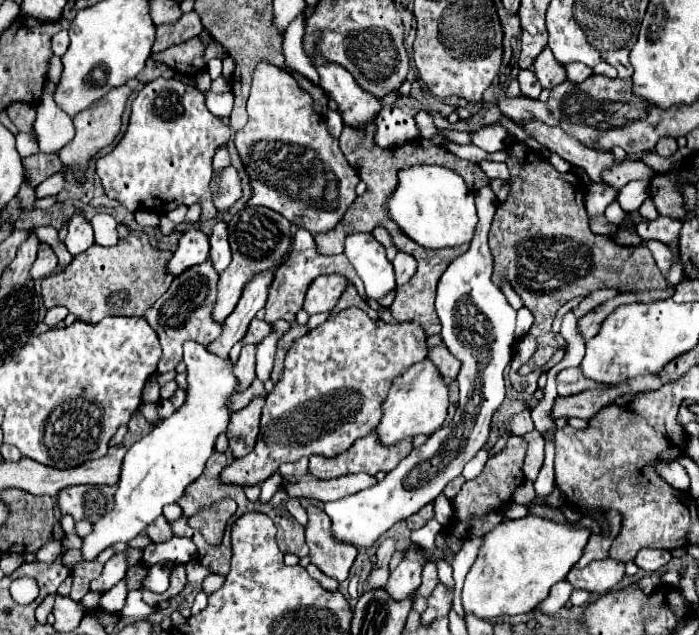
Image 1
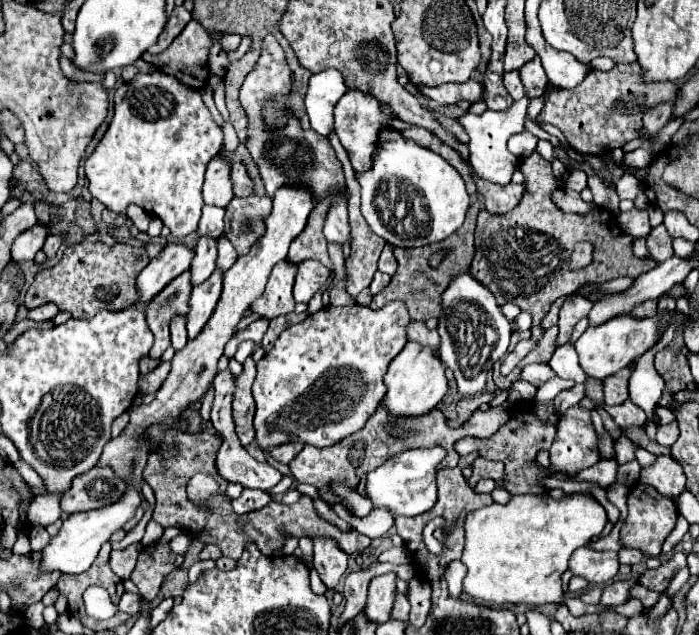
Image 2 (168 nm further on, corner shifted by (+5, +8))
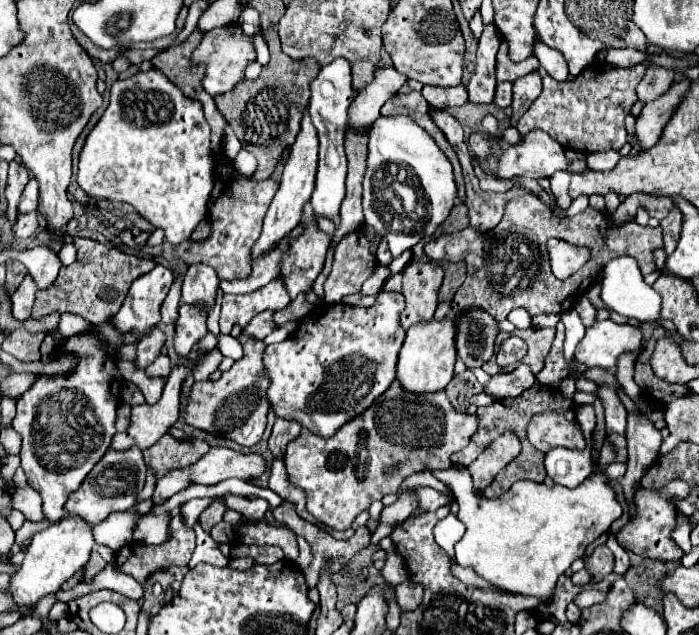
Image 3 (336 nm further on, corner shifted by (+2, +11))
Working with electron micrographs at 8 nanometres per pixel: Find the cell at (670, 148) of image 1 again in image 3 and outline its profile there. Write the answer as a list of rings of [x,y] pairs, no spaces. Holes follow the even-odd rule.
[[[652,66],[644,74],[644,80],[640,80],[640,84],[636,86],[638,98],[644,102],[652,102],[656,100],[656,96],[662,96],[670,88],[672,82],[674,82],[672,70],[662,68],[662,66]]]

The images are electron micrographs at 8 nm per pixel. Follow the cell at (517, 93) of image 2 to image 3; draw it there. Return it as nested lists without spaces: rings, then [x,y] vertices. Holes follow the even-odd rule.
[[[498,82],[494,104],[504,110],[504,108],[510,106],[510,102],[512,102],[512,82]]]

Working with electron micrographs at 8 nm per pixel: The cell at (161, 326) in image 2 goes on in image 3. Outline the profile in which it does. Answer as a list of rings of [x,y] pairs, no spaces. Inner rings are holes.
[[[154,328],[152,332],[148,332],[138,344],[136,344],[136,368],[144,370],[148,364],[154,362],[154,358],[160,354],[160,346],[164,344],[164,332]]]

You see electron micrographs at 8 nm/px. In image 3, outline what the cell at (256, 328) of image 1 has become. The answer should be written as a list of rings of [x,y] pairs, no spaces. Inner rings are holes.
[[[266,310],[266,312],[260,312],[256,318],[252,318],[252,322],[244,328],[244,332],[242,332],[242,336],[240,336],[238,340],[240,340],[242,344],[246,342],[248,336],[254,336],[254,338],[258,338],[258,340],[264,340],[272,330],[276,330],[276,324],[274,324],[274,320],[272,320],[272,312]]]

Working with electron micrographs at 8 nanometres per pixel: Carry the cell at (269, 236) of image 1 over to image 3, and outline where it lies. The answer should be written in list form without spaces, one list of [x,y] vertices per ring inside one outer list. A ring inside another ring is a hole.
[[[180,304],[176,332],[174,332],[174,350],[180,358],[186,358],[192,346],[206,334],[206,312],[198,306]]]

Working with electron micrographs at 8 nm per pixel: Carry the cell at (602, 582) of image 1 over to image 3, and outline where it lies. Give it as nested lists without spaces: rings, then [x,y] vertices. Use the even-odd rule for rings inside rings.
[[[606,544],[598,546],[590,558],[584,558],[584,562],[586,562],[586,570],[592,576],[608,576],[614,570],[614,556]]]

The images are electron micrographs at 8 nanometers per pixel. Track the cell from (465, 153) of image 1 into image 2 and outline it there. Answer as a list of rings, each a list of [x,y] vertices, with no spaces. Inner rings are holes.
[[[347,89],[345,95],[339,99],[337,107],[335,107],[335,133],[339,135],[343,147],[349,153],[351,165],[355,171],[367,171],[372,168],[372,155],[377,145],[377,131],[381,125],[391,125],[395,130],[401,131],[405,128],[410,128],[412,125],[403,122],[399,119],[393,121],[385,119],[379,111],[379,103],[370,94],[365,94],[359,90]],[[373,131],[373,135],[371,135]],[[369,133],[369,135],[363,135]]]

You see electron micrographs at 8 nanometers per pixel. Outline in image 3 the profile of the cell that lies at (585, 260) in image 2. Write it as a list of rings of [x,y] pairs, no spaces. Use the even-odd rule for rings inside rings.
[[[548,240],[546,250],[550,256],[550,266],[556,278],[570,278],[588,262],[588,248],[570,246],[564,240]]]

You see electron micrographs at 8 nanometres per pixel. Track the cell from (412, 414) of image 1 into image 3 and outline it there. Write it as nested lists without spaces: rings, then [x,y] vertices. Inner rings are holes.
[[[432,318],[428,324],[414,324],[408,328],[404,346],[398,358],[398,380],[410,392],[438,392],[444,390],[452,380],[454,362],[456,362],[456,324],[454,318],[436,320]]]

